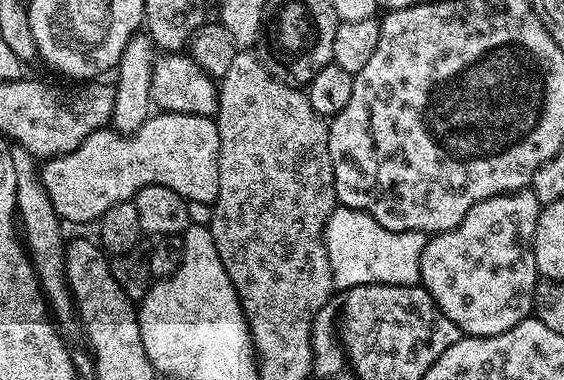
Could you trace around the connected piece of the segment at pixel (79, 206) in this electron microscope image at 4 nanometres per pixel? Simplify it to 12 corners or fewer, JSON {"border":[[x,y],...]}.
{"border":[[159,112],[48,159],[66,223],[100,219],[143,187],[219,196],[210,115]]}

